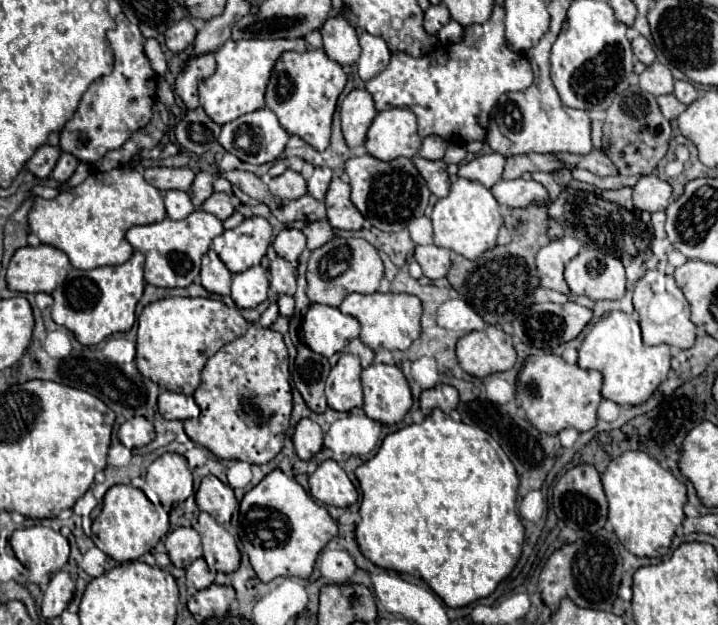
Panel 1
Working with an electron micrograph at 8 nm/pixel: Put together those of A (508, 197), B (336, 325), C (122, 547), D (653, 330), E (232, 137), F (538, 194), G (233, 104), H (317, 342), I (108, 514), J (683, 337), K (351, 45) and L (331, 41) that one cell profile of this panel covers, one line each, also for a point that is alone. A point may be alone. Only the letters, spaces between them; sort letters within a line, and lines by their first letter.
A F
B H
C I
D J
E
G
K L

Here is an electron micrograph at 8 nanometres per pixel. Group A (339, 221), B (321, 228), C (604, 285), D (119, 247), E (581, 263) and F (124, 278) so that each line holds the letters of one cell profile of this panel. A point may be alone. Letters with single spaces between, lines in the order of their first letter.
A
B
C E
D
F

